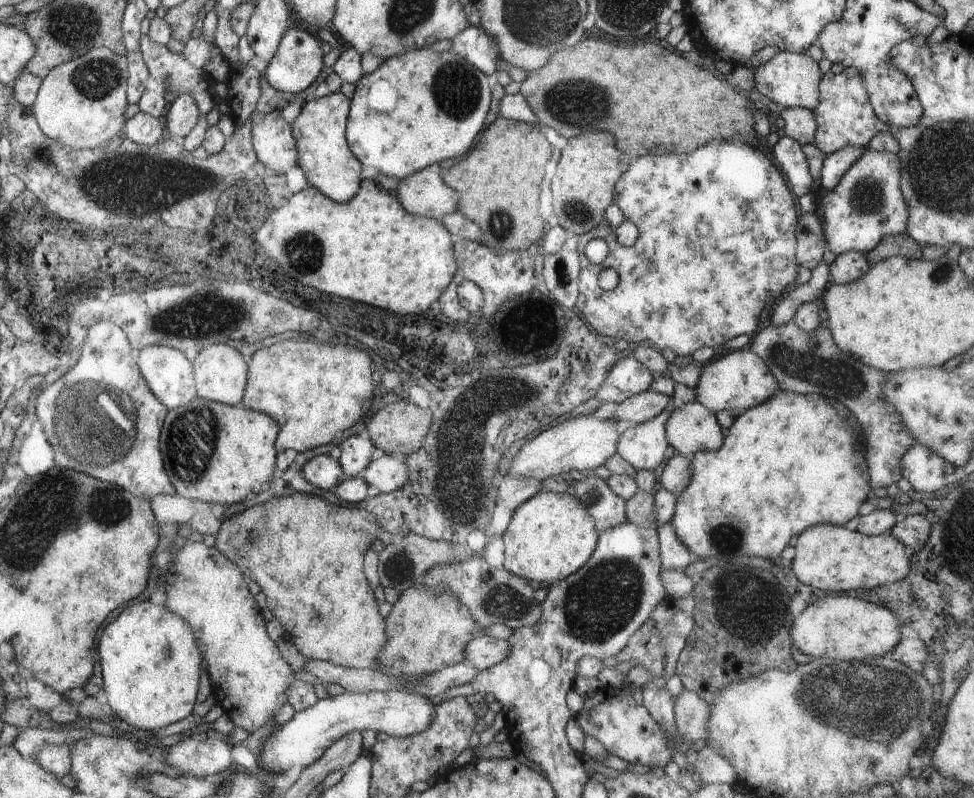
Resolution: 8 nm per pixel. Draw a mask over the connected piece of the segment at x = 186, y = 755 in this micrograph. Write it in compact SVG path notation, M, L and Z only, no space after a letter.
M219 736L188 737L168 747L166 762L198 778L232 768L232 746Z

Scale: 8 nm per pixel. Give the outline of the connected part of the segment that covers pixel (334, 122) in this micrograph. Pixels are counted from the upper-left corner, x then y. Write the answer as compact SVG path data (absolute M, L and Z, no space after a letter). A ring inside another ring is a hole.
M330 93L325 97L306 101L292 124L297 142L298 166L305 172L310 186L337 203L352 201L363 181L360 178L360 162L350 152L345 135L349 108L350 100L343 93Z

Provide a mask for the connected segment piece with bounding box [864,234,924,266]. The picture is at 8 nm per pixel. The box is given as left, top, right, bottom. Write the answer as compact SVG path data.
M908 234L886 235L870 252L865 253L865 257L870 266L878 264L880 261L890 257L902 257L907 259L922 259L924 246L918 244Z

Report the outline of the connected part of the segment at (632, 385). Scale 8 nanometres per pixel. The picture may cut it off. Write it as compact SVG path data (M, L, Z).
M632 354L616 361L616 364L611 366L604 383L622 392L631 392L635 395L647 391L655 378L654 373L638 362Z

